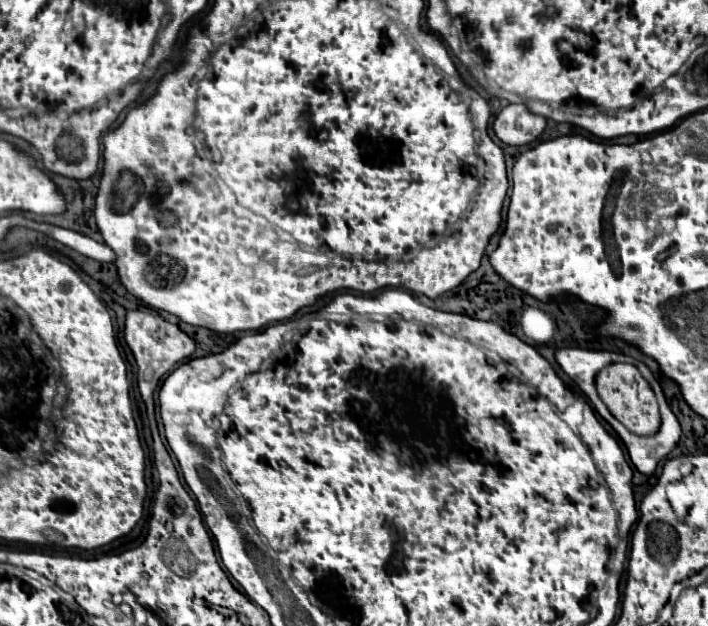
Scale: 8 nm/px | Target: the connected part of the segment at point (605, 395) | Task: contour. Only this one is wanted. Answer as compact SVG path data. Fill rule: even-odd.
M626 363L608 365L608 369L604 369L598 375L598 395L602 397L602 401L606 401L614 417L618 417L632 433L648 437L650 433L658 431L660 417L658 417L658 403L654 391L650 389L646 379L640 375L640 371L634 365L626 365Z

